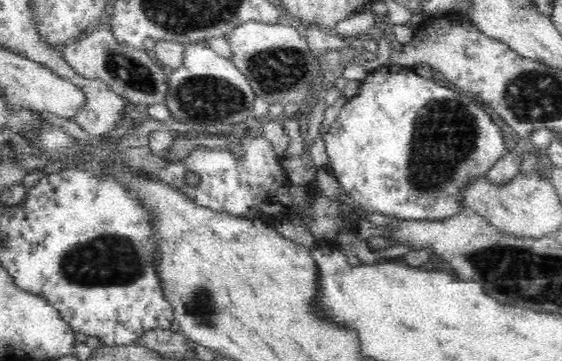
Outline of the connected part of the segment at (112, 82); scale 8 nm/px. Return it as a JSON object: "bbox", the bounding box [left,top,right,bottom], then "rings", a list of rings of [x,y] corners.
{"bbox":[60,25,167,107],"rings":[[[98,25],[87,36],[64,45],[60,52],[76,75],[106,82],[114,93],[128,99],[131,103],[148,107],[165,101],[167,79],[164,78],[163,68],[144,48],[134,51],[117,43],[108,26]]]}

